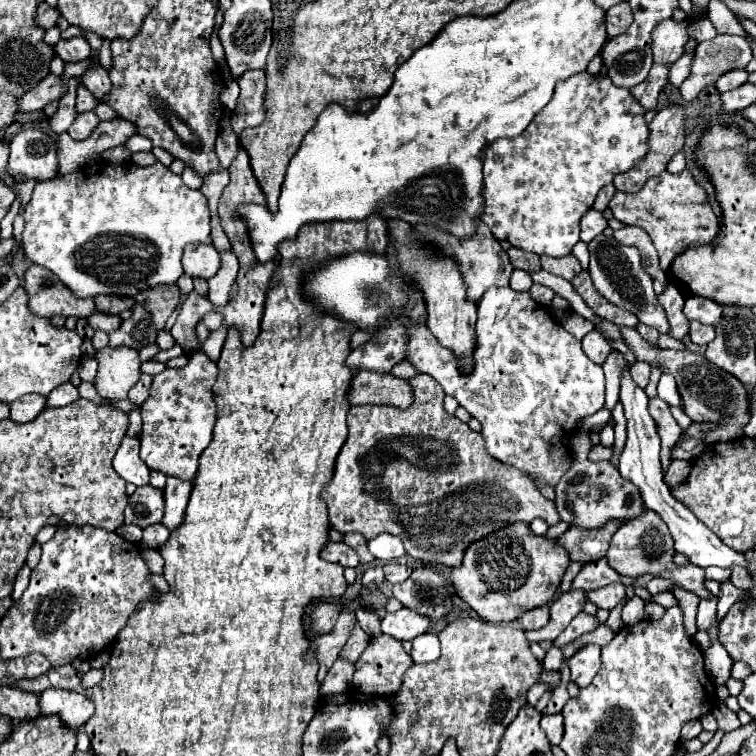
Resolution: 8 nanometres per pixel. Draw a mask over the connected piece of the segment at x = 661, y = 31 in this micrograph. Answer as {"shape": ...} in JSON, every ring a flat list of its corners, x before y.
{"shape":[[693,12,683,22,663,20,663,22,659,22,659,26,653,28,651,52,653,52,655,64,673,64,675,58,683,56,683,46,689,38,687,26,689,26,689,20,695,20,695,18,699,18,699,14]]}

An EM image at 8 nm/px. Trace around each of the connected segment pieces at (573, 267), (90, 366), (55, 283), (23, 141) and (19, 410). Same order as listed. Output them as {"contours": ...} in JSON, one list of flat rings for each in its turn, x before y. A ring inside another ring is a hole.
{"contours":[[[569,254,569,256,563,256,563,258,551,258,551,256,541,256,541,268,551,272,551,274,557,274,565,280,571,280,575,274,581,272,581,264,579,260]],[[83,358,79,364,79,376,85,382,93,382,93,376,97,372,97,360,95,358]],[[37,264,27,268,23,288,29,296,29,310,35,316,53,318,61,314,65,318,87,318,89,314,93,314,93,300,77,300,77,296,73,296,69,288,65,288,65,284,61,284,61,280,53,276,53,272]],[[25,128,11,138,9,148,9,174,25,180,51,180,57,174,57,144,47,132]],[[25,394,25,396,17,398,9,406,11,406,11,420,29,422,47,406,47,398,45,396,37,396,37,394]]]}

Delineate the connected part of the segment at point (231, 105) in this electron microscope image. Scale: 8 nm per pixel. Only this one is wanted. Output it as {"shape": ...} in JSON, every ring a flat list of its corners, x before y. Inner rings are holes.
{"shape":[[229,80,223,84,222,91,219,96,220,103,227,110,235,110,235,102,237,102,237,96,239,96,240,88,237,86,237,82]]}

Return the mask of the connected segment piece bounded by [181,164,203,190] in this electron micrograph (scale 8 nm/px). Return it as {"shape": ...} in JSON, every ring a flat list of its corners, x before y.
{"shape":[[189,164,185,166,181,178,183,178,183,182,185,182,189,188,195,188,195,190,199,190,201,184,203,184,203,178,201,178,201,176,199,176,199,174,189,166]]}

